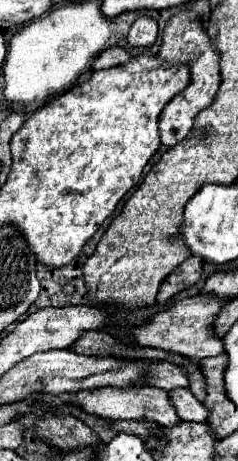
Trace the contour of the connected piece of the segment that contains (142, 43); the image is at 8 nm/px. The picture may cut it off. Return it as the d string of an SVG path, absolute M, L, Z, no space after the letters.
M137 18L127 34L131 48L149 48L157 40L157 22L151 18Z

